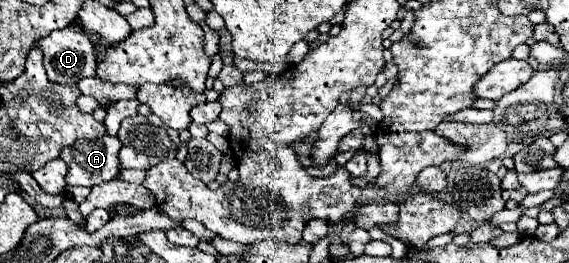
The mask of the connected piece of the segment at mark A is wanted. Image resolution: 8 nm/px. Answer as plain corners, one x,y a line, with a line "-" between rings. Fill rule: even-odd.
101,135
95,139
79,139
73,145
67,145
61,151
61,159
69,165
67,173
67,185
83,185
83,187
95,187
105,181
111,181
119,175
119,153
121,141
111,135

